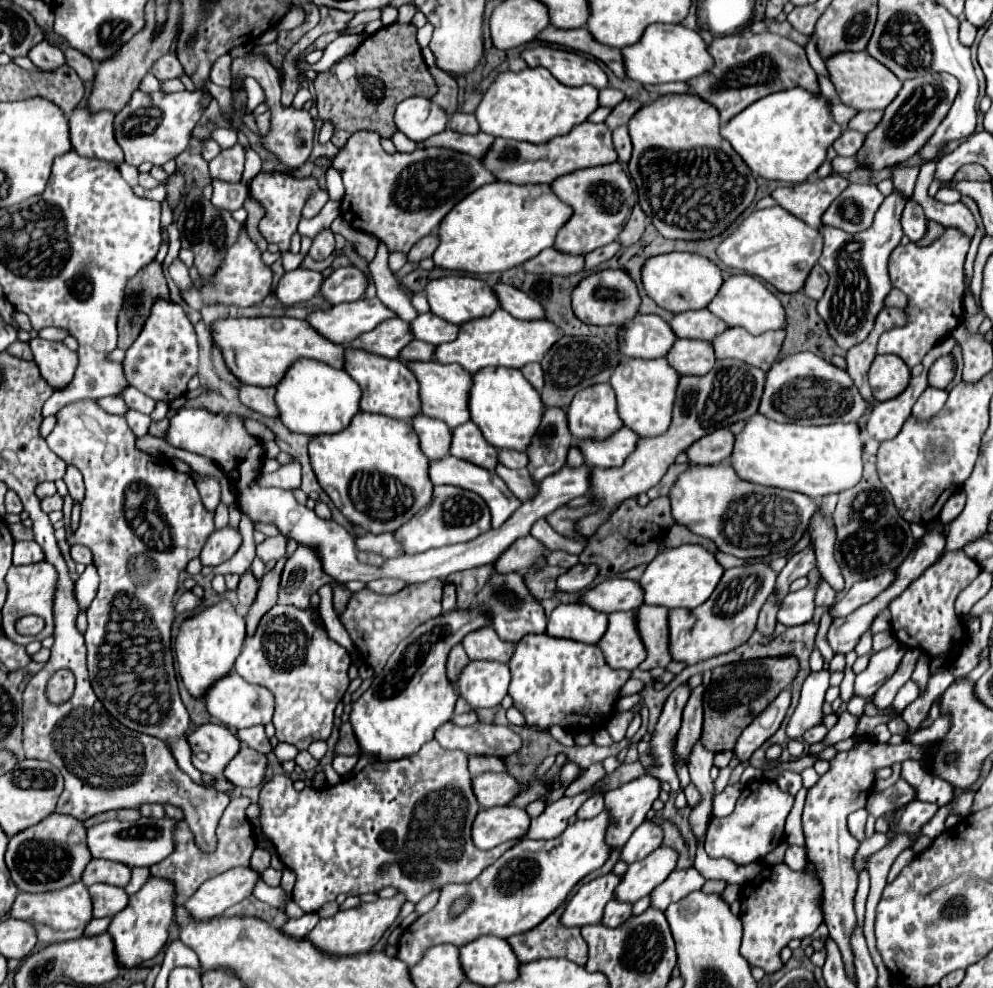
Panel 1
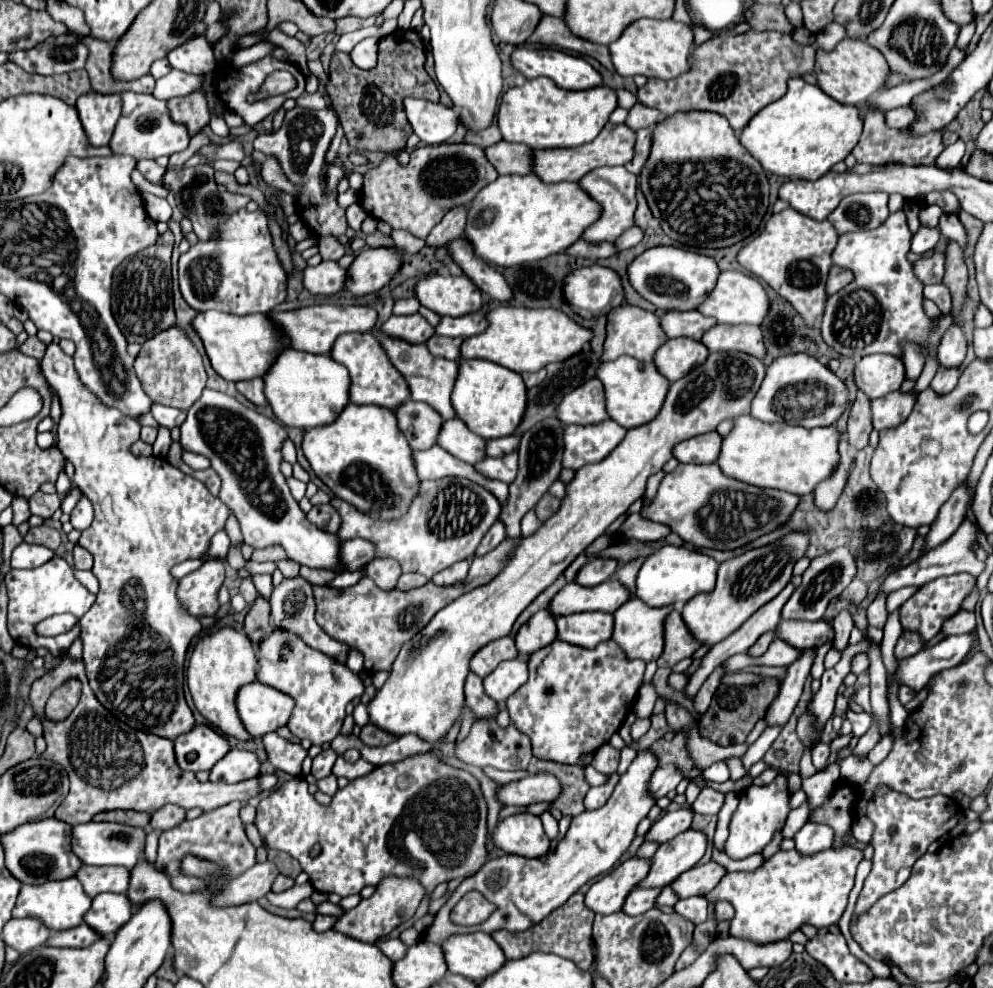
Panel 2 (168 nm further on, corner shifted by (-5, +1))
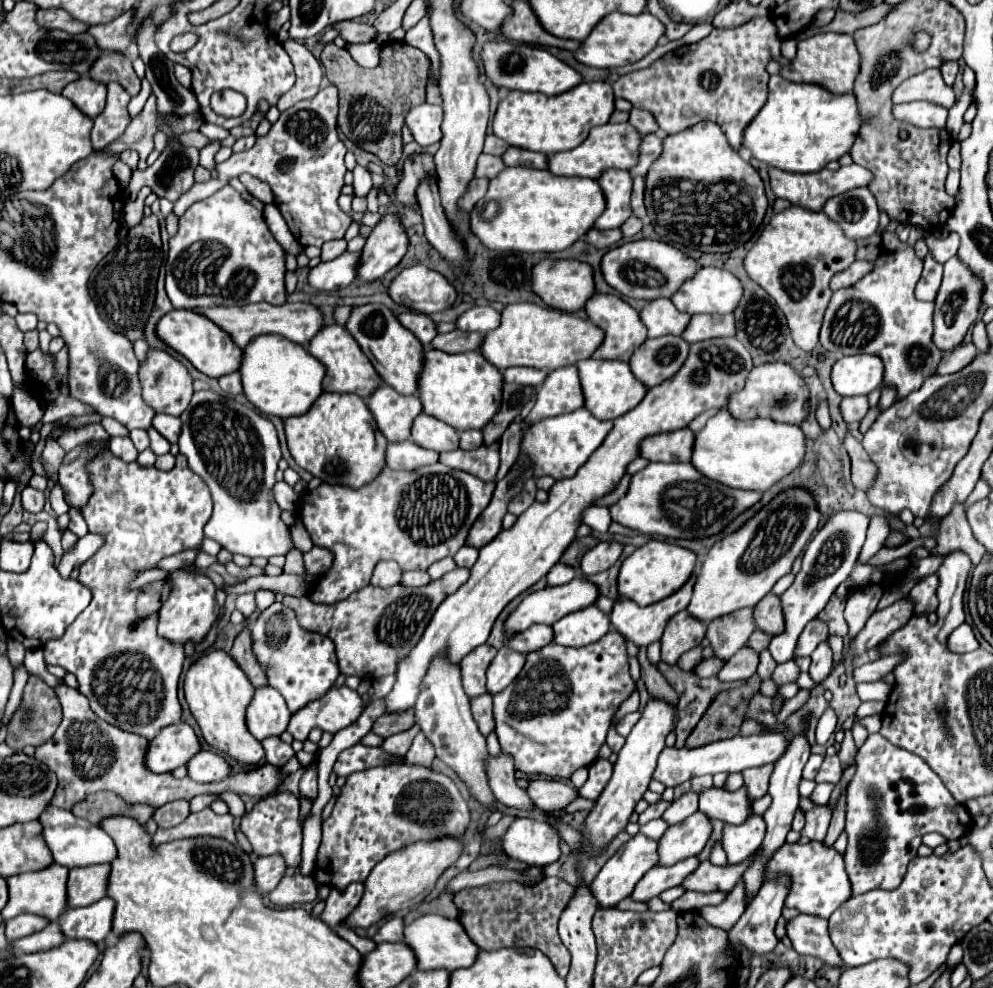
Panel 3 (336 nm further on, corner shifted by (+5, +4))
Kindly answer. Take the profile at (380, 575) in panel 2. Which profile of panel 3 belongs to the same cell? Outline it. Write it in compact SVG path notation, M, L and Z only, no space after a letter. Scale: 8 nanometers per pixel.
M380 561L380 563L374 567L374 573L372 573L370 583L372 583L372 585L378 585L378 587L396 585L396 583L400 581L400 573L402 573L402 569L398 567L396 561Z

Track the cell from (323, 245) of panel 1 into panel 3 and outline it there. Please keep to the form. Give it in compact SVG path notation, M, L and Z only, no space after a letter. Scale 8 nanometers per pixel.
M326 241L322 245L322 255L320 259L322 261L328 261L328 259L336 259L338 255L342 255L346 251L346 241Z

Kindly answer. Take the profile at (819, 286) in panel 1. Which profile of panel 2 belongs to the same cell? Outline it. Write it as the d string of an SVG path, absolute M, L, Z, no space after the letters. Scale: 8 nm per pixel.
M834 266L834 268L830 270L828 282L826 282L826 292L828 292L828 296L832 296L832 294L836 294L838 290L842 290L846 284L850 284L850 280L854 280L854 274L852 274L850 270Z

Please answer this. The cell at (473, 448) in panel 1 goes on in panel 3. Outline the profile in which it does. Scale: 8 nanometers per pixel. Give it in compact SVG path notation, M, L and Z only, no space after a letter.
M420 413L420 417L416 417L412 425L412 441L424 449L442 453L458 449L460 437L454 427L448 427L444 421L438 421L436 417Z

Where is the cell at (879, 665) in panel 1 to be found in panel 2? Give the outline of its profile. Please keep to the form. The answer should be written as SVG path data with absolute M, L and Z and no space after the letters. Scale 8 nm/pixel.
M962 634L962 636L948 636L936 646L930 646L916 656L910 656L910 660L898 662L896 680L912 688L916 693L919 692L940 670L958 666L968 652L974 648L976 634Z

